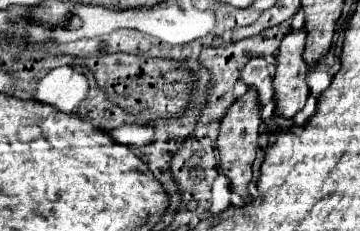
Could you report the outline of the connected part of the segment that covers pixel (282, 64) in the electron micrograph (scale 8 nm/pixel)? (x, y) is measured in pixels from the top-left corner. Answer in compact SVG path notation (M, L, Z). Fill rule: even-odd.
M290 30L284 36L278 52L274 96L276 96L276 110L286 118L292 118L298 110L302 110L310 94L306 84L308 66L302 58L304 44L306 44L306 30Z

